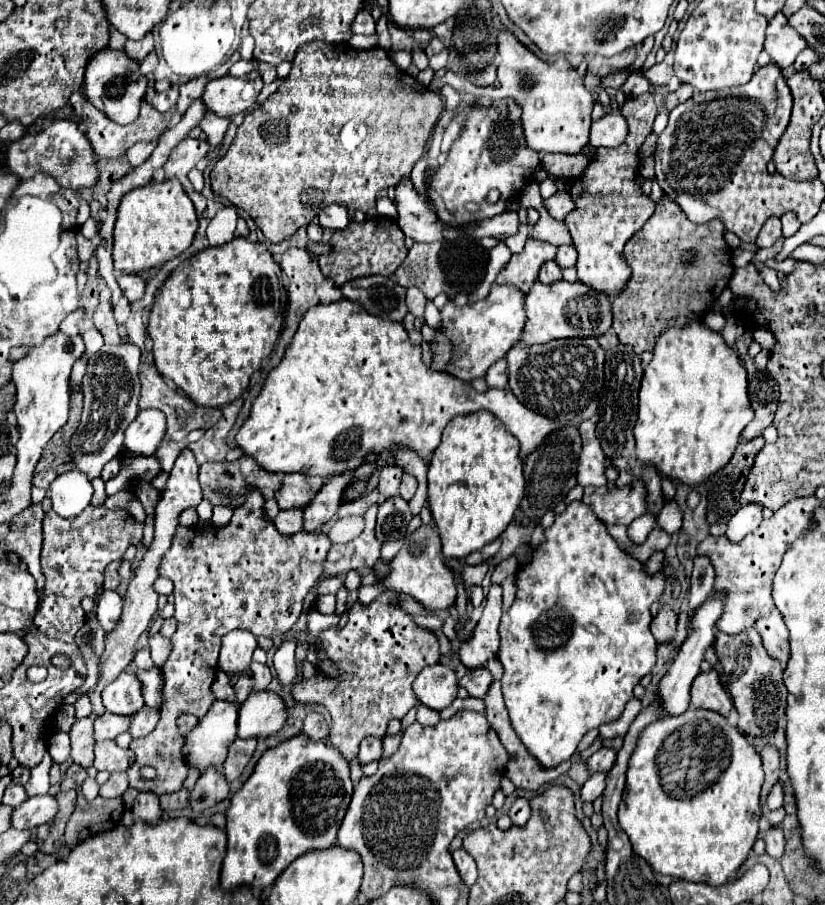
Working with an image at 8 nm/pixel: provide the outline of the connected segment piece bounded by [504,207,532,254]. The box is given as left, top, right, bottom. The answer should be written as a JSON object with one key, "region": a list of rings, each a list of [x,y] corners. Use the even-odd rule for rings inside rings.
{"region":[[[520,207],[518,215],[520,219],[519,232],[504,241],[512,254],[518,254],[523,251],[525,242],[529,238],[529,234],[532,230],[532,228],[527,225],[527,210],[524,207]]]}

